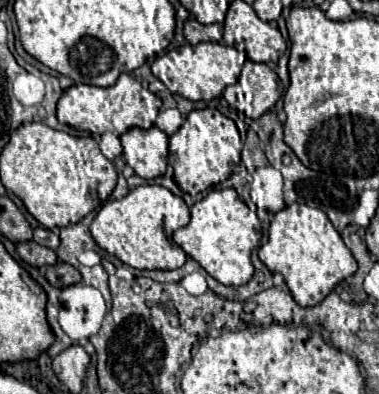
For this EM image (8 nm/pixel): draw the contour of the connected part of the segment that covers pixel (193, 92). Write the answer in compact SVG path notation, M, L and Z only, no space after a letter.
M206 41L198 45L182 45L178 49L166 51L152 63L152 73L158 77L170 93L182 95L190 101L210 101L222 95L224 87L232 85L238 81L242 67L247 60L246 53L216 43L216 41Z

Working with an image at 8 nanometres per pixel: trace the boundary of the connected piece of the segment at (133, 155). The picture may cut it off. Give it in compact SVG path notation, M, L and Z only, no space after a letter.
M156 125L150 129L130 127L120 135L124 161L144 179L154 179L166 173L168 165L168 135Z

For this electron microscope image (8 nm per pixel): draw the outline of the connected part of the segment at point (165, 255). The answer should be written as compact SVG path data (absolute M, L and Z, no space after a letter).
M140 185L122 199L106 201L94 217L90 231L94 241L136 269L178 269L186 261L186 253L172 239L172 231L190 221L190 209L182 197L176 197L162 185Z

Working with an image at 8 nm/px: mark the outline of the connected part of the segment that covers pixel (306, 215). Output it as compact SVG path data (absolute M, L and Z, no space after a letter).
M302 203L286 205L274 213L268 243L260 247L258 255L272 273L282 273L292 297L302 307L318 305L340 281L354 275L358 269L356 259L344 245L340 233L334 229L326 213Z

